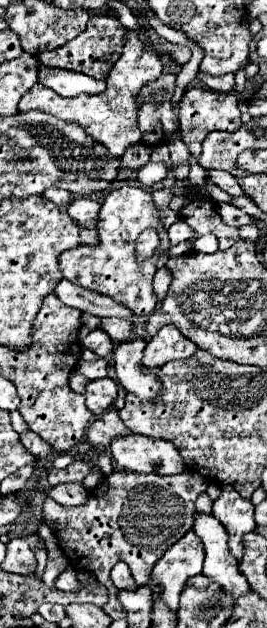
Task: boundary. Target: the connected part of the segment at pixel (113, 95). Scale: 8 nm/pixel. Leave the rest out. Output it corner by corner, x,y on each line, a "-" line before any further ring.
127,31
125,47
119,61
113,65
107,77
107,91
97,95
77,95
77,97
59,97
53,89
43,87
41,83
33,85
33,89
19,101
19,111
41,109
49,115
57,115
59,119
77,121
87,133
109,147
109,159
119,159
127,147
141,139
141,131
137,127
137,95
145,83
155,81
161,75
161,59
155,51
143,49
143,41
137,31

